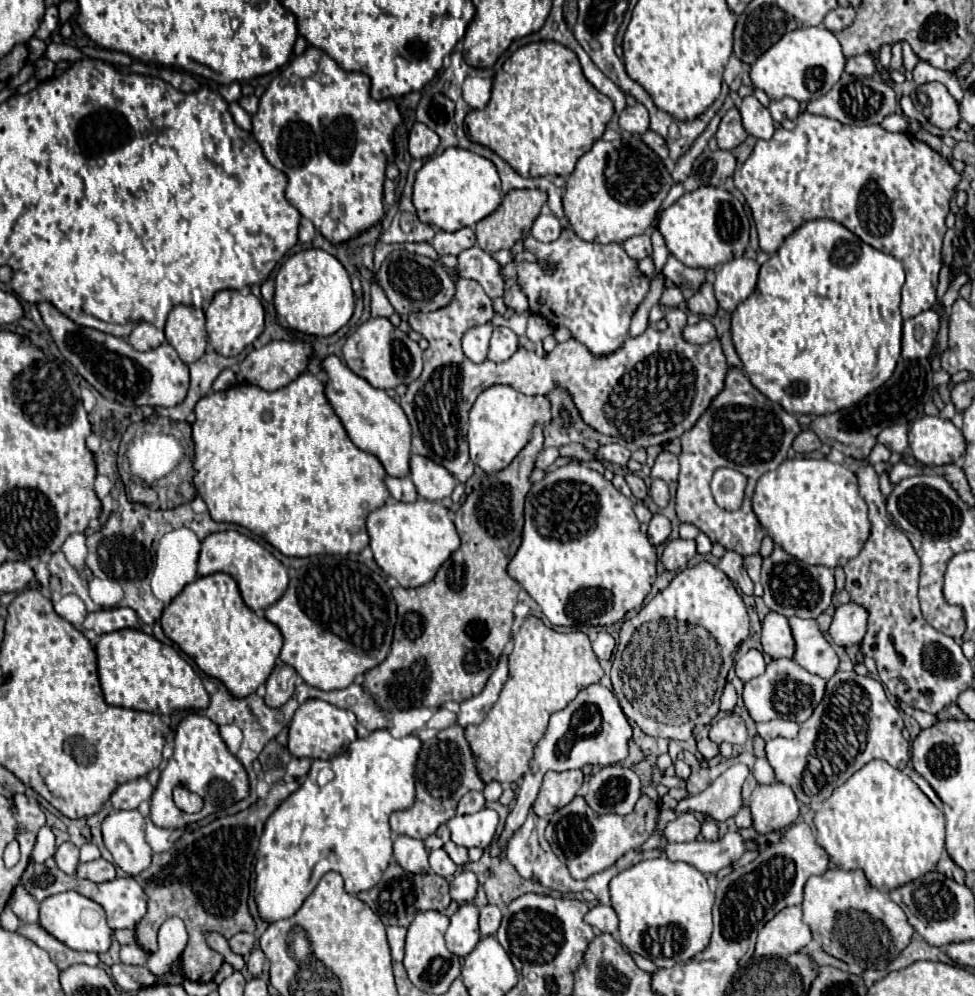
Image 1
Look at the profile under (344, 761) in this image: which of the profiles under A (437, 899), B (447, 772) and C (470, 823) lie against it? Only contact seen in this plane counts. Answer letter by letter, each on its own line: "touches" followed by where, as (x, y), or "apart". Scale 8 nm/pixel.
A: touches (377, 881)
B: touches (413, 776)
C: apart

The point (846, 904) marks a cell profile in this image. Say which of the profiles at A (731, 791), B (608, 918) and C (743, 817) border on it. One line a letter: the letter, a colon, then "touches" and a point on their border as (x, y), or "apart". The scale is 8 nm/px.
A: apart
B: apart
C: apart

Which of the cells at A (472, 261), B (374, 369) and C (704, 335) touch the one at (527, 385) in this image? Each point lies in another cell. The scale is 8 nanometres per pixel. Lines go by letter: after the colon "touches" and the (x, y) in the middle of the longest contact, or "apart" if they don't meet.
A: touches (479, 285)
B: touches (421, 369)
C: touches (690, 342)

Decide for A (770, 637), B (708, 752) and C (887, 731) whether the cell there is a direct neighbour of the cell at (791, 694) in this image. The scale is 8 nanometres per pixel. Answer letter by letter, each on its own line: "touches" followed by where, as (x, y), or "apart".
A: touches (782, 658)
B: apart
C: touches (817, 705)

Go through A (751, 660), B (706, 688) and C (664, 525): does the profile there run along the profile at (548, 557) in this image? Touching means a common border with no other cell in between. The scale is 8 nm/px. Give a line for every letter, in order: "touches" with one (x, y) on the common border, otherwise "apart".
A: apart
B: touches (633, 612)
C: touches (649, 541)

